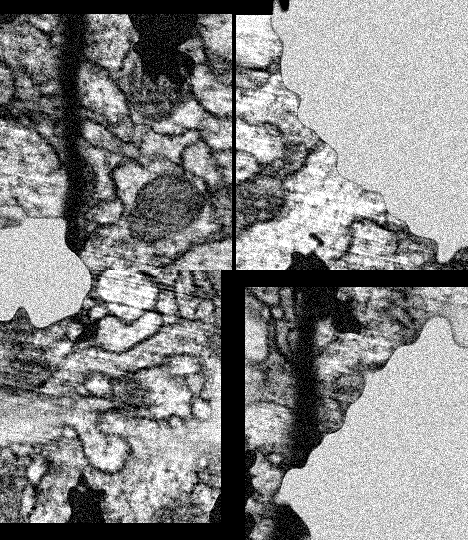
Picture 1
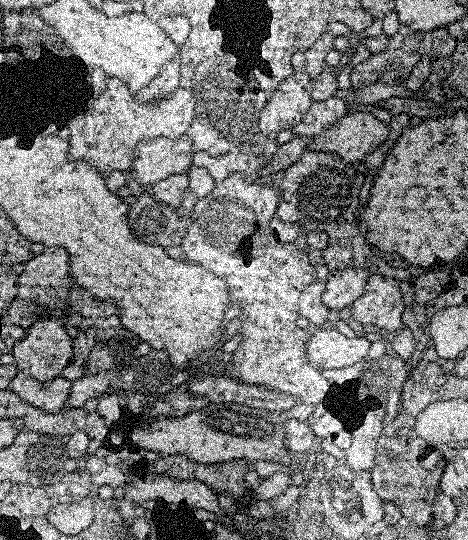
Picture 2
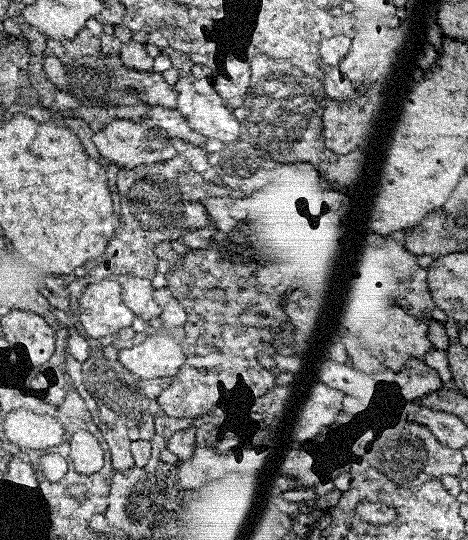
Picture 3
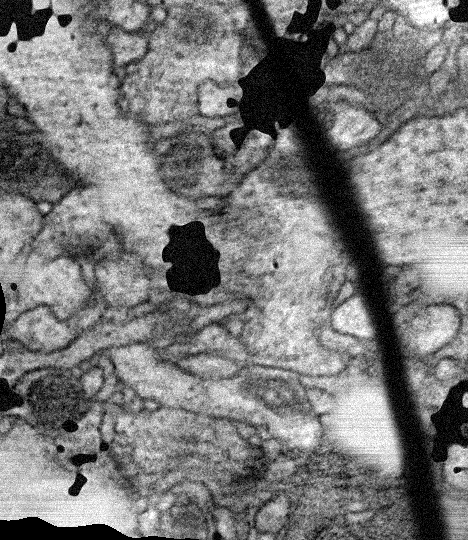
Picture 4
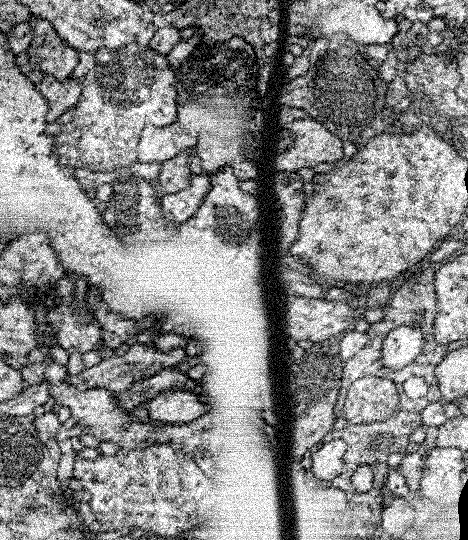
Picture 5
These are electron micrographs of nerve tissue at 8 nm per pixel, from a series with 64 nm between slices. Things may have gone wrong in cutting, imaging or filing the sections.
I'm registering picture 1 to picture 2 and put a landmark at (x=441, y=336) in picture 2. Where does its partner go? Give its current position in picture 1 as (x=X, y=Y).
(x=260, y=339)

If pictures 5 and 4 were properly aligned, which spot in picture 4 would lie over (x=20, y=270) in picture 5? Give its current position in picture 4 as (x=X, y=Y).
(x=69, y=224)

